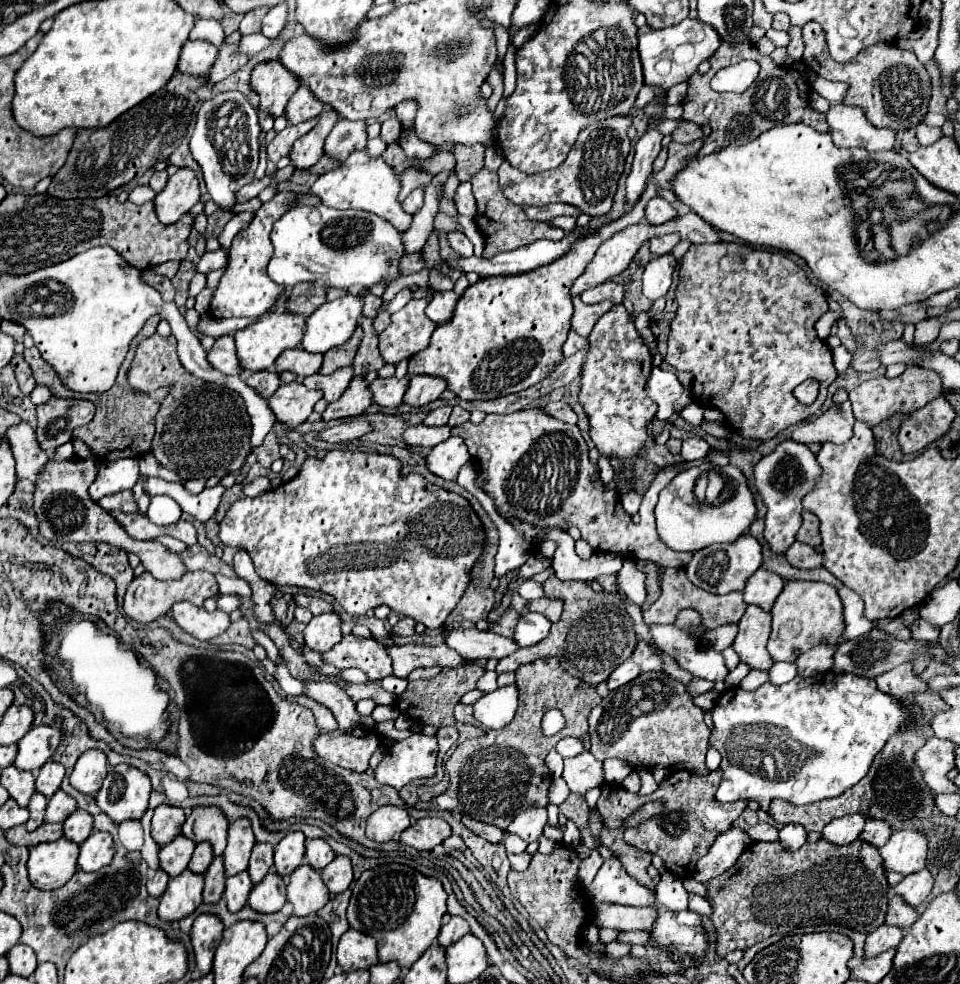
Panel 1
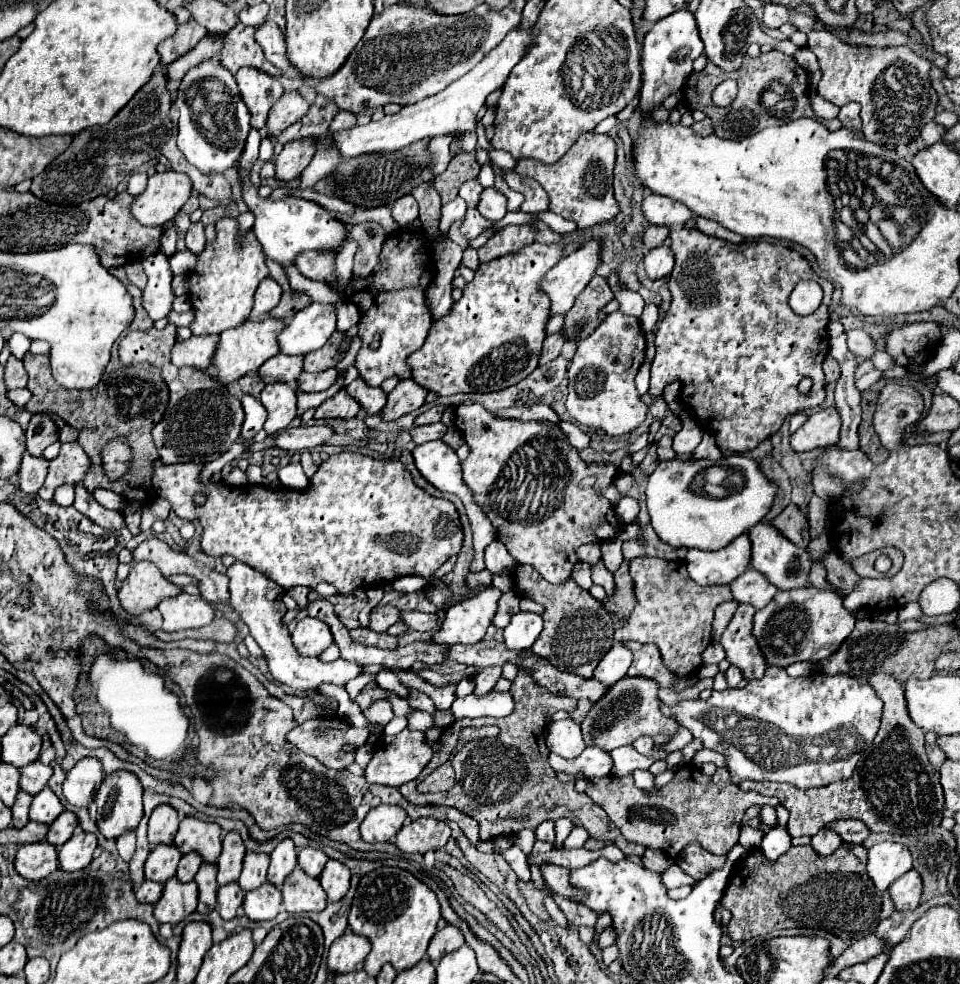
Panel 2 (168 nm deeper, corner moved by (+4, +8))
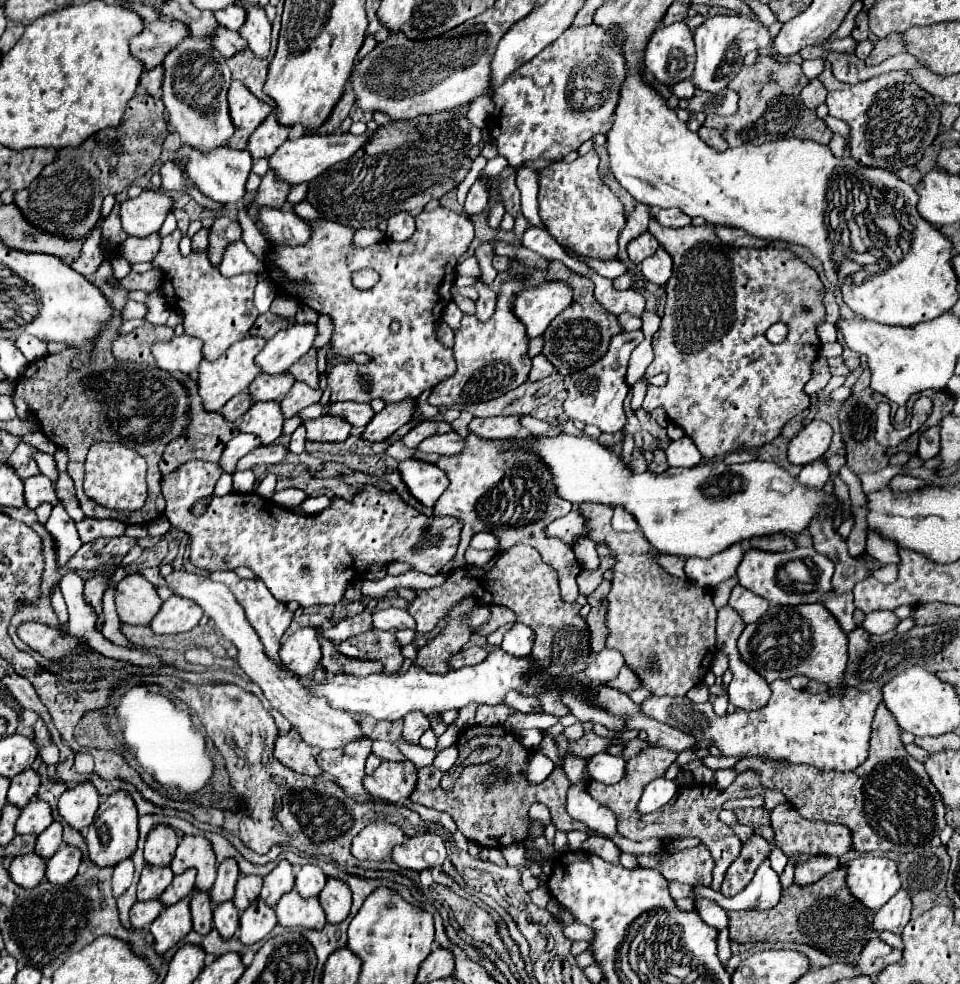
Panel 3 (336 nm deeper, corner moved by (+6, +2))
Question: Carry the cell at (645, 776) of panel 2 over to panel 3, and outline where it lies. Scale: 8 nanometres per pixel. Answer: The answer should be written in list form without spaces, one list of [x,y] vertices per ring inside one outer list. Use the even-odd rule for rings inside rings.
[[[661,777],[661,779],[655,779],[655,781],[651,781],[651,783],[645,787],[637,809],[639,809],[641,813],[651,813],[651,811],[659,809],[661,805],[669,803],[671,797],[675,795],[675,791],[677,791],[675,781],[667,781],[667,779],[663,779],[663,777]]]

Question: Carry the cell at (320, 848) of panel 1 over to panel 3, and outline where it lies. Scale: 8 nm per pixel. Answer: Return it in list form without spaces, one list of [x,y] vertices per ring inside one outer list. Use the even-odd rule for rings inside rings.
[[[303,865],[301,869],[297,869],[297,875],[295,875],[295,891],[303,899],[317,897],[323,891],[325,881],[327,879],[319,865]]]

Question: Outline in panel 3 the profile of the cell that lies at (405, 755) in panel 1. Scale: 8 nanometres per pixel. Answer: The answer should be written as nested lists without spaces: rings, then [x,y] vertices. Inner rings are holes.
[[[383,761],[373,775],[365,777],[365,789],[375,801],[397,803],[407,799],[417,783],[417,769],[411,761]]]

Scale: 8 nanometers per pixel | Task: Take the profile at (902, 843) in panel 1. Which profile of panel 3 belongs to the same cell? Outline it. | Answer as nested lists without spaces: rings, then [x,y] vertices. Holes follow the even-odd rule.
[[[873,855],[851,859],[845,883],[849,893],[871,911],[879,911],[901,887],[895,861]]]

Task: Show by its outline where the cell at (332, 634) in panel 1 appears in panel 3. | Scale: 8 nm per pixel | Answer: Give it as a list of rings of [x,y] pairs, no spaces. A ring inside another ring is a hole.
[[[303,627],[303,629],[295,631],[281,645],[279,659],[287,671],[291,671],[299,677],[309,675],[321,661],[317,631],[313,627]]]

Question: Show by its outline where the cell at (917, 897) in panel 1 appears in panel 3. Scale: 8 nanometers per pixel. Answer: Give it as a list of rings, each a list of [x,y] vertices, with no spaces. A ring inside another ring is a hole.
[[[899,889],[877,913],[873,919],[873,929],[877,933],[891,931],[895,935],[901,935],[903,927],[911,919],[911,899],[907,897],[907,891]]]

